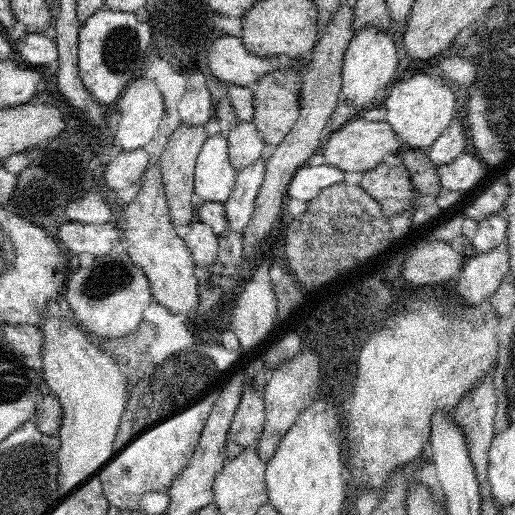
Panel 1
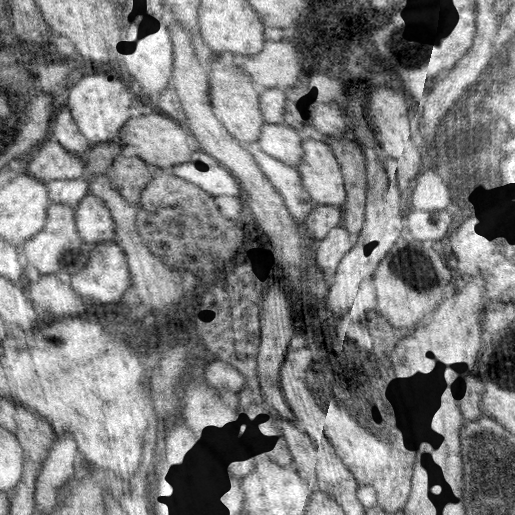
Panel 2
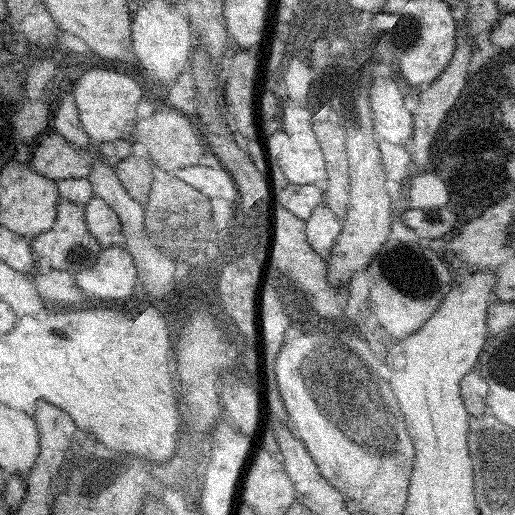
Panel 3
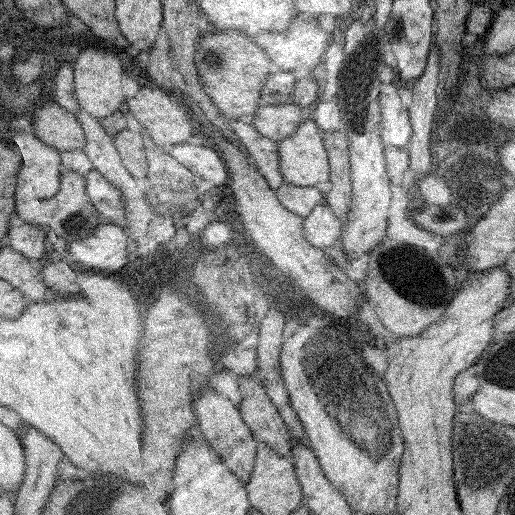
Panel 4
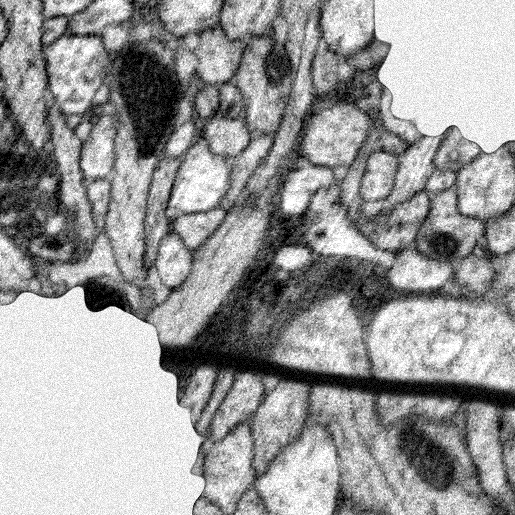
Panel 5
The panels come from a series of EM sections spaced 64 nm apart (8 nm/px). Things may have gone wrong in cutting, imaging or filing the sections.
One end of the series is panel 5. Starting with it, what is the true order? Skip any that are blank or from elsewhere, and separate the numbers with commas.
5, 4, 3, 2, 1

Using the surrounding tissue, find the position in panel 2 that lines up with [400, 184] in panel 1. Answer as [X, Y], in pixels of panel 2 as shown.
[114, 177]

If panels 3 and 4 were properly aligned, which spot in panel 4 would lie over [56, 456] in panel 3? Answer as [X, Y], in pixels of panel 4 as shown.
[42, 484]

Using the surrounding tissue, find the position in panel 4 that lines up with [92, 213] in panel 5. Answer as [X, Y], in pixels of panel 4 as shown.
[407, 185]

